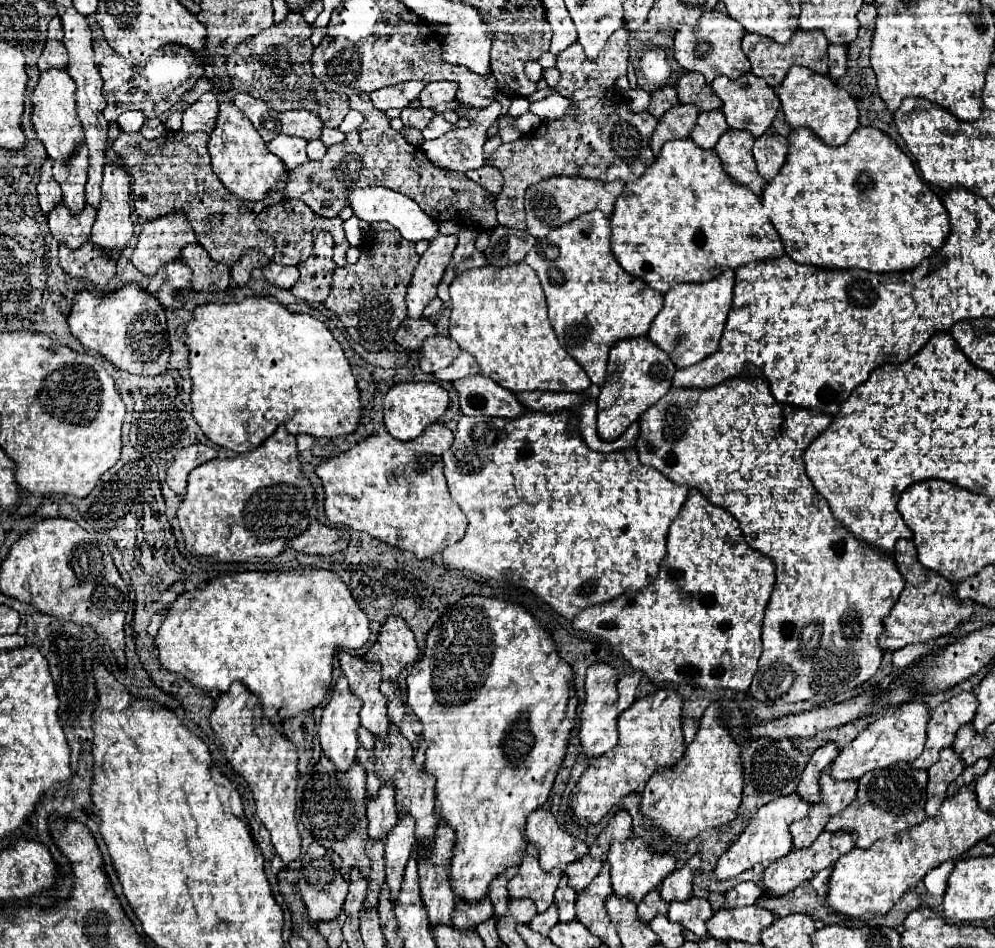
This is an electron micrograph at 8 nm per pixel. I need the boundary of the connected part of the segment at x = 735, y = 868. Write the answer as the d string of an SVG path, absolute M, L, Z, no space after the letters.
M797 793L791 795L783 795L773 799L771 803L763 805L757 815L753 817L753 821L745 827L745 831L741 833L741 837L719 857L717 867L715 867L715 877L719 881L723 879L731 879L747 869L751 869L753 865L761 863L761 865L769 865L781 857L785 857L791 849L793 849L793 841L791 841L791 833L789 833L789 825L793 821L803 819L809 813L809 801L801 799Z

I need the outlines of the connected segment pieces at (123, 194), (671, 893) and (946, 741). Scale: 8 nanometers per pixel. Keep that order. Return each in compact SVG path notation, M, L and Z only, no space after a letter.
M105 163L103 167L103 185L101 185L101 203L97 209L97 219L91 231L91 241L105 249L107 253L119 253L125 249L127 241L133 237L133 221L131 221L131 181L127 171L119 163Z
M695 853L681 869L675 869L671 875L665 877L661 883L661 897L671 903L671 901L687 901L691 897L691 881L695 871L701 867L701 857Z
M959 693L949 701L941 703L927 723L927 741L923 753L911 763L913 769L929 769L937 759L943 747L949 747L955 741L955 733L961 725L971 723L977 709L975 693Z

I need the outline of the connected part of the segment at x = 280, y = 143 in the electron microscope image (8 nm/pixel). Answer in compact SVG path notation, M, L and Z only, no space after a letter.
M277 135L273 141L267 143L267 149L277 155L285 167L291 171L295 169L297 165L301 165L305 159L307 159L307 153L305 153L305 147L307 147L307 141L305 139L297 139L297 137L289 137L289 135Z

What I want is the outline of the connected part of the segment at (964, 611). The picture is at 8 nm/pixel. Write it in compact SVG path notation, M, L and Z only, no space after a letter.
M901 539L895 545L895 561L899 565L899 571L905 579L905 589L901 591L897 603L889 611L887 617L883 617L885 631L879 637L879 647L883 651L897 651L909 643L925 643L929 639L937 639L941 635L953 633L963 621L967 621L973 613L973 601L971 599L959 599L953 585L941 577L939 573L925 569L917 559L917 549L911 539Z

